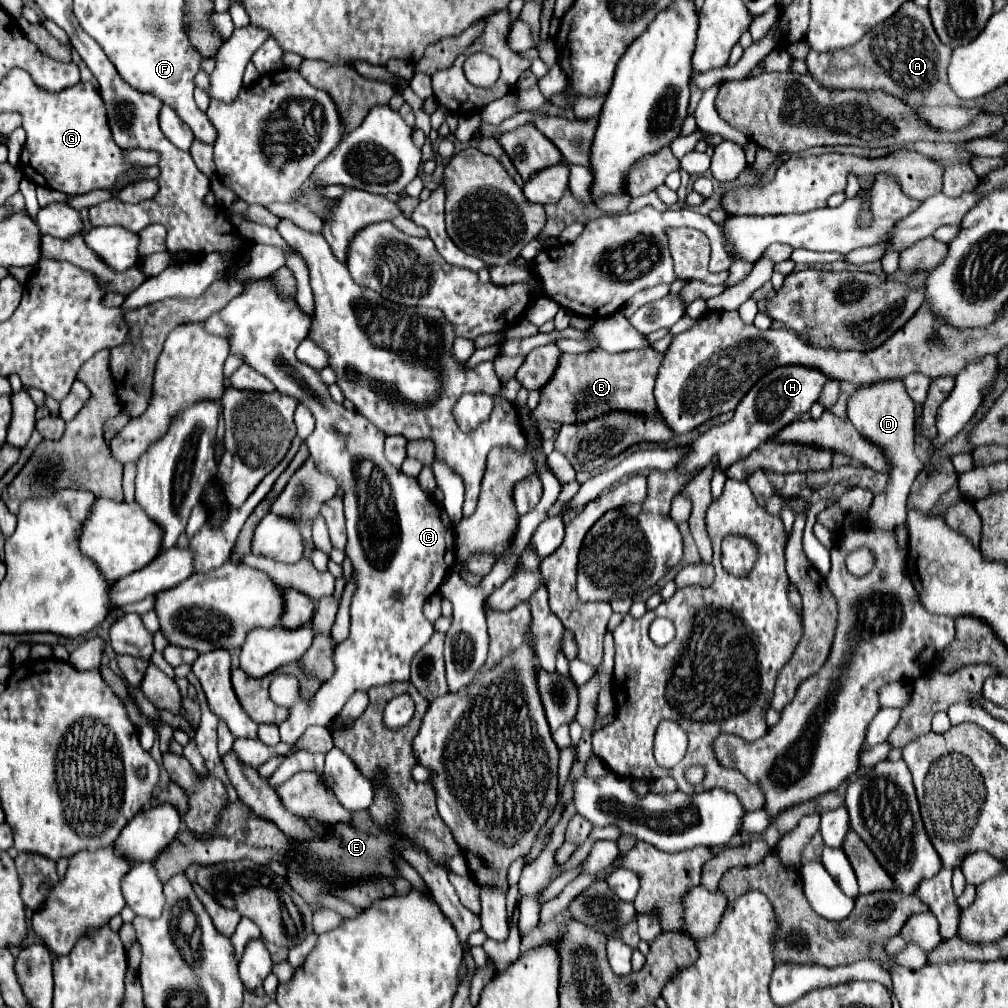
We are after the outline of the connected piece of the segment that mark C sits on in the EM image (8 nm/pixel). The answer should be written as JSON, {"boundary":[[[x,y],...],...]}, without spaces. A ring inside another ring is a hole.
{"boundary":[[[253,282],[245,286],[245,292],[231,300],[221,312],[221,320],[229,328],[229,352],[243,356],[243,362],[249,368],[255,368],[259,374],[267,376],[275,388],[287,396],[295,396],[299,404],[307,406],[315,416],[315,430],[305,440],[309,446],[309,454],[315,460],[321,472],[329,472],[335,476],[337,484],[345,490],[345,520],[347,520],[347,548],[345,554],[351,558],[353,568],[357,570],[357,592],[351,602],[351,634],[345,642],[341,642],[333,652],[335,672],[333,676],[319,688],[313,698],[302,699],[299,692],[299,682],[293,676],[277,676],[271,682],[271,698],[287,706],[291,710],[289,718],[279,726],[281,742],[295,744],[297,738],[305,732],[307,726],[327,726],[335,712],[343,708],[351,694],[359,690],[369,690],[371,686],[387,684],[387,682],[409,682],[411,678],[411,660],[421,650],[423,644],[433,634],[433,624],[423,616],[423,602],[439,592],[441,584],[449,576],[447,572],[455,564],[455,536],[453,530],[449,532],[449,516],[443,512],[443,506],[431,502],[431,498],[421,490],[417,478],[403,476],[397,468],[393,468],[383,456],[383,440],[385,434],[363,418],[357,410],[347,410],[343,404],[337,404],[331,394],[329,386],[321,380],[321,374],[299,362],[295,350],[299,342],[307,336],[309,318],[299,310],[293,300],[283,300],[277,296],[275,286],[271,282]]]}

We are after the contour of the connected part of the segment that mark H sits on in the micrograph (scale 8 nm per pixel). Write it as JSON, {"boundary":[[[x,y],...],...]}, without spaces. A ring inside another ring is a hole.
{"boundary":[[[781,366],[771,370],[751,388],[751,392],[747,392],[747,396],[739,402],[729,422],[709,428],[691,444],[691,452],[681,462],[683,470],[695,470],[695,468],[701,470],[711,462],[715,454],[721,460],[721,468],[727,470],[737,460],[749,456],[759,444],[777,436],[777,432],[783,430],[787,424],[791,424],[793,420],[797,420],[799,414],[807,412],[811,404],[819,398],[819,392],[825,386],[825,382],[827,376],[823,372],[805,366]]]}

